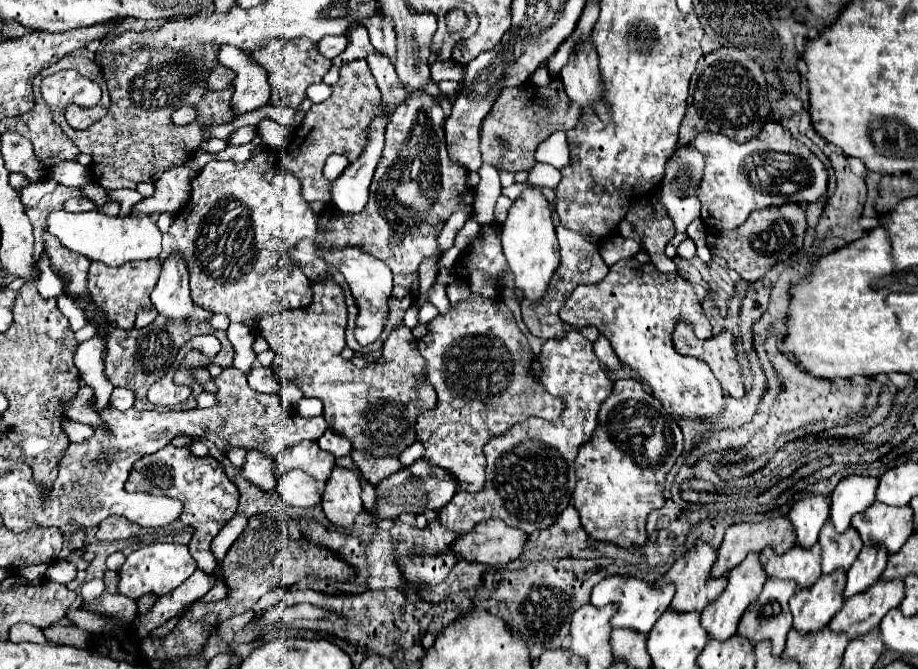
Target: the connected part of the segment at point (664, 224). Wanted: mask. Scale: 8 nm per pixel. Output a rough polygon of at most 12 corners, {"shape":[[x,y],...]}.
{"shape":[[653,196],[633,208],[619,232],[633,236],[659,270],[679,272],[665,256],[675,226]]}

